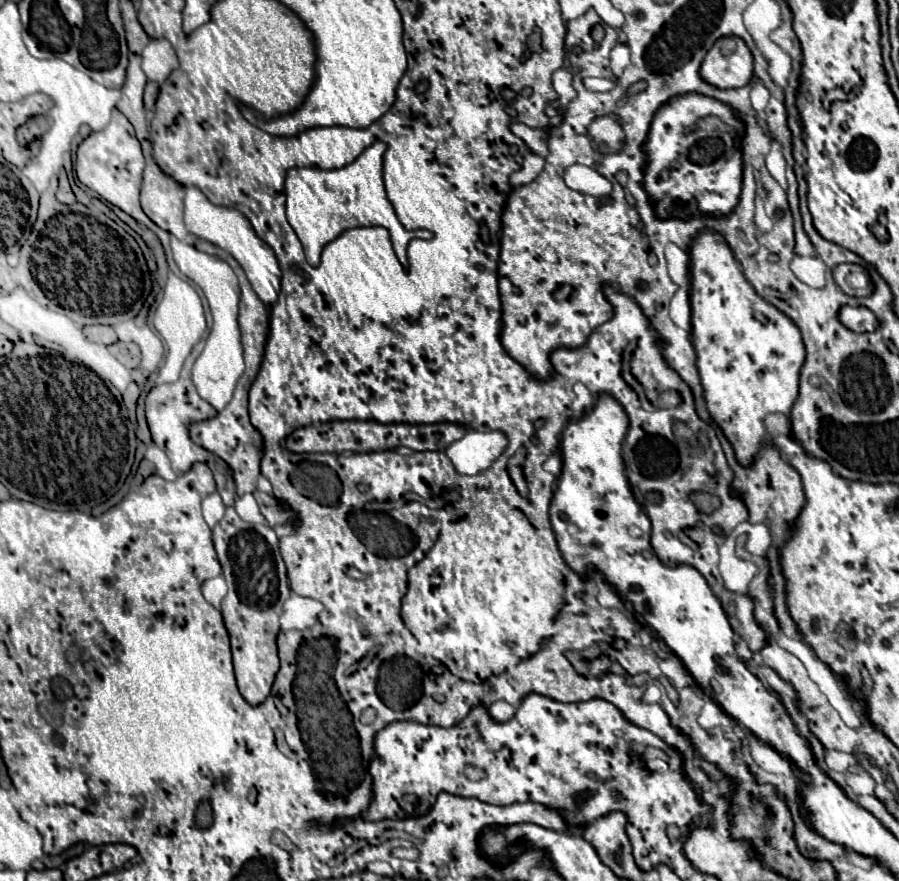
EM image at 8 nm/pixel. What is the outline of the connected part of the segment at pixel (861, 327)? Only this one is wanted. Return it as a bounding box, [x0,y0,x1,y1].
[840,305,878,333]

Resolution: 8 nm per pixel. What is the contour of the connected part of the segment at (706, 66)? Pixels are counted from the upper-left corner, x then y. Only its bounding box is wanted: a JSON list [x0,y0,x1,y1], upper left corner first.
[700,39,752,89]

